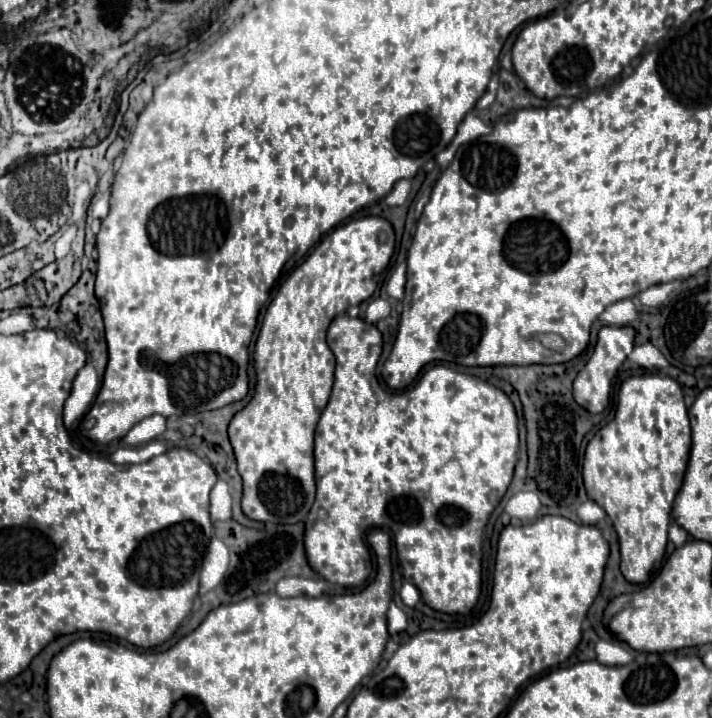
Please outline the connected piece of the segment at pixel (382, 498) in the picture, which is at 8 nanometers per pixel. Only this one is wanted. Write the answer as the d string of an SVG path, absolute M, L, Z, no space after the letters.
M338 315L330 327L328 327L328 347L332 349L336 357L336 373L334 373L334 387L328 399L328 405L324 407L318 427L316 427L316 437L314 437L314 467L316 467L316 501L308 513L306 519L306 529L304 529L304 549L306 549L306 559L310 567L326 581L338 583L342 587L354 587L354 581L366 581L368 577L362 577L358 573L358 561L362 557L368 557L368 549L364 545L364 533L370 527L380 527L380 529L390 529L394 541L396 541L396 555L400 561L400 567L404 571L404 579L410 581L412 585L418 587L422 593L422 601L430 605L436 611L442 613L468 613L480 595L480 535L488 523L490 513L506 493L514 465L516 465L516 451L518 451L518 419L514 405L506 397L504 391L496 389L494 385L480 381L478 377L458 373L450 367L434 365L428 369L420 381L414 387L394 391L386 389L378 377L376 377L376 363L382 353L382 335L374 325L366 325L362 319L352 319L348 315Z

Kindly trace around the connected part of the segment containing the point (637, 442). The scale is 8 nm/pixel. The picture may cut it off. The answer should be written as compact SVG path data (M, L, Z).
M635 375L620 385L614 419L586 445L582 467L586 493L614 523L620 541L620 569L630 583L648 581L664 560L670 509L686 473L691 443L680 385L670 377Z

